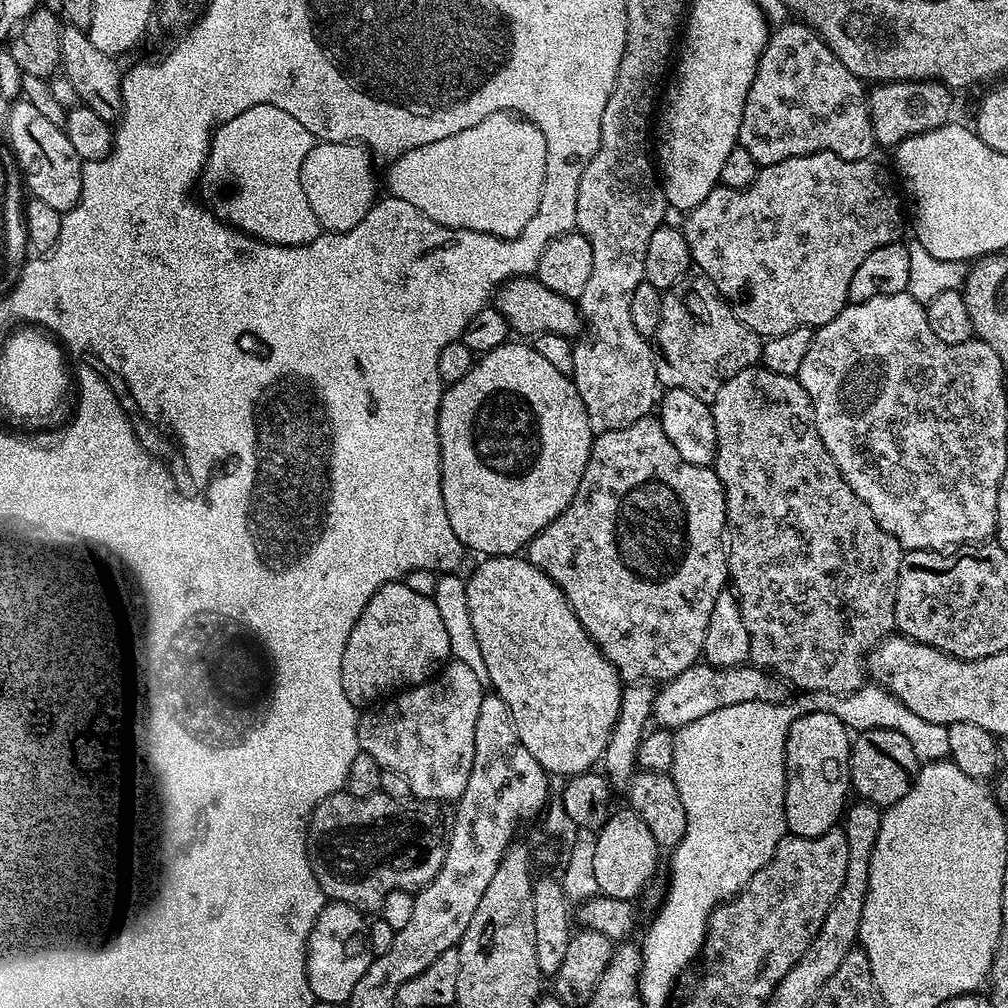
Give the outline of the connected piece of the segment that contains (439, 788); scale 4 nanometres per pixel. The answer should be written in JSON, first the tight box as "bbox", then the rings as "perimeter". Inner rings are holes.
{"bbox":[356,660,485,802],"perimeter":[[[452,660],[427,684],[405,688],[399,694],[361,711],[356,721],[360,751],[370,754],[383,771],[402,774],[415,799],[455,802],[470,782],[474,766],[474,730],[478,726],[478,706],[482,706],[484,695],[485,685],[480,684],[469,666]]]}

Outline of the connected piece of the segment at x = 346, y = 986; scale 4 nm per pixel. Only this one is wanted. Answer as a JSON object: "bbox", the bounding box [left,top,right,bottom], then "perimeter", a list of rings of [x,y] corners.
{"bbox":[304,902,374,1006],"perimeter":[[[328,902],[316,915],[316,921],[308,935],[304,965],[308,985],[317,1001],[334,1002],[338,1006],[347,1005],[354,986],[358,986],[358,978],[366,974],[370,962],[374,959],[368,945],[368,926],[365,913],[349,904]]]}

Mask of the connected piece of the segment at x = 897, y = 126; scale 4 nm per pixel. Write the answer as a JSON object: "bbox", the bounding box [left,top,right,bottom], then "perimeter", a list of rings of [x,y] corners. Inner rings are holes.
{"bbox":[868,80,953,146],"perimeter":[[[894,80],[890,84],[877,83],[868,97],[872,115],[872,129],[877,145],[895,146],[906,138],[941,128],[949,123],[953,93],[937,80]]]}

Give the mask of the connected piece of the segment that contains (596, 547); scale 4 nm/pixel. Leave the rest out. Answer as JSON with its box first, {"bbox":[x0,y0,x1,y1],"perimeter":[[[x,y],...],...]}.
{"bbox":[526,414,730,684],"perimeter":[[[649,414],[638,418],[638,422],[622,430],[601,432],[593,439],[586,470],[582,470],[582,482],[578,482],[578,490],[570,506],[566,506],[566,510],[562,510],[562,514],[558,514],[558,518],[554,518],[554,522],[550,522],[550,526],[546,526],[528,544],[526,559],[560,587],[578,622],[582,622],[586,634],[590,634],[590,638],[600,647],[600,653],[612,663],[624,684],[657,682],[656,680],[667,682],[701,659],[706,642],[706,626],[710,622],[710,613],[714,611],[714,602],[718,594],[725,591],[730,580],[726,547],[727,526],[724,487],[715,467],[686,462],[686,458],[682,458],[682,454],[674,450],[674,442],[666,438],[666,430],[662,430],[659,419]]]}

